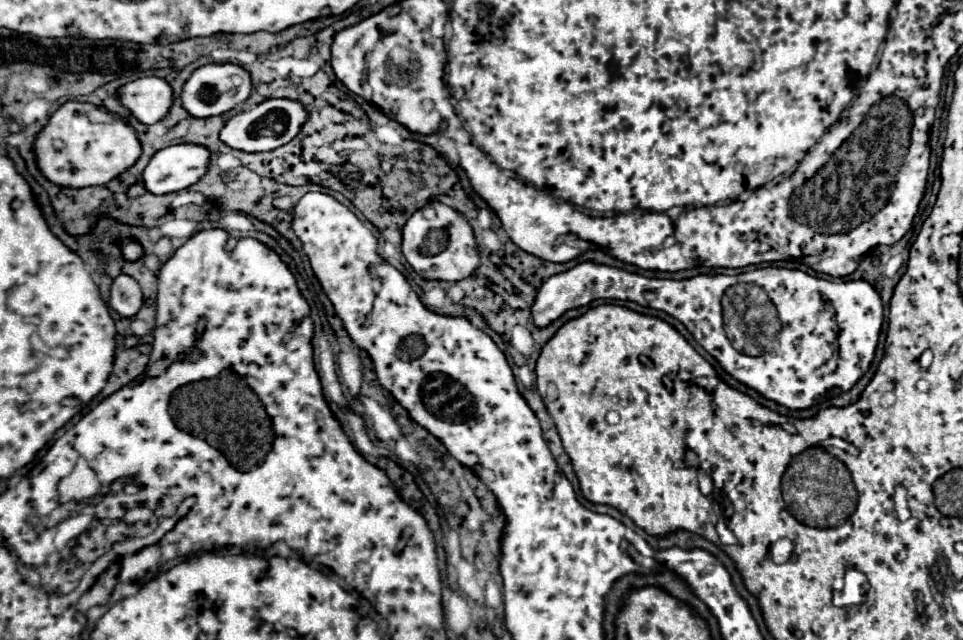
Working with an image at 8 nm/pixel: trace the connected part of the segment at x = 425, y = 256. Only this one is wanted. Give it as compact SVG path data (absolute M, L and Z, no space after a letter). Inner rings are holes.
M428 203L428 207L418 209L402 229L402 253L412 269L430 281L456 283L470 277L480 265L476 251L476 241L468 221L454 209L442 203Z

